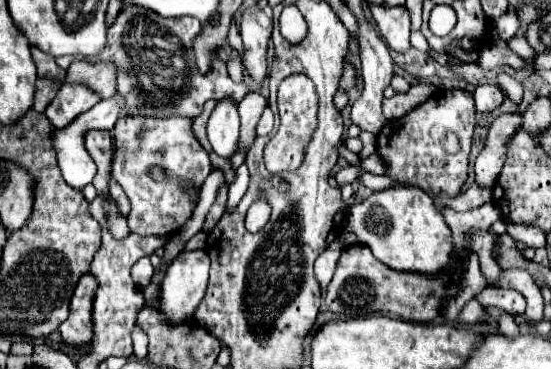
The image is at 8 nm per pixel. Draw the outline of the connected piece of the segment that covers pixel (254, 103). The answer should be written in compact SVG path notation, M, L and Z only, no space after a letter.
M245 96L239 102L241 136L239 136L235 152L239 152L241 148L249 150L251 144L255 142L255 126L257 126L257 120L259 120L259 116L261 116L261 112L263 112L265 106L267 106L267 100L263 96Z

